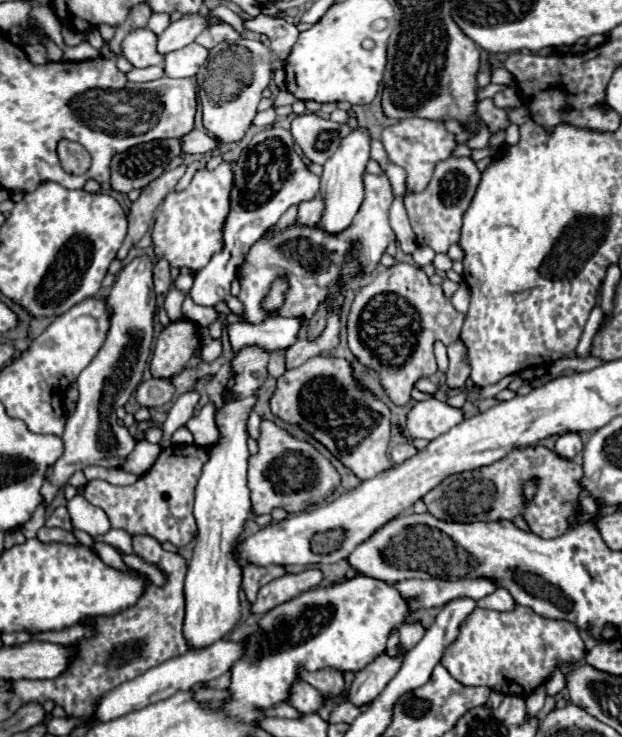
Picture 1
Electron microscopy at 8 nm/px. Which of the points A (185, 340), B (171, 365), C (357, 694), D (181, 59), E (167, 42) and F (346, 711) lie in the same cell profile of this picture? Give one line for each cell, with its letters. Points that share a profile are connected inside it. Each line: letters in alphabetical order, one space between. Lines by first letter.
A B
C
D
E
F

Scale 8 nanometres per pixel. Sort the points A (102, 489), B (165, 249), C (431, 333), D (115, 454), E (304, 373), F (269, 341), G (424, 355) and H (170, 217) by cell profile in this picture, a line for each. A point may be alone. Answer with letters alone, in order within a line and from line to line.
A
B H
C G
D
E
F

